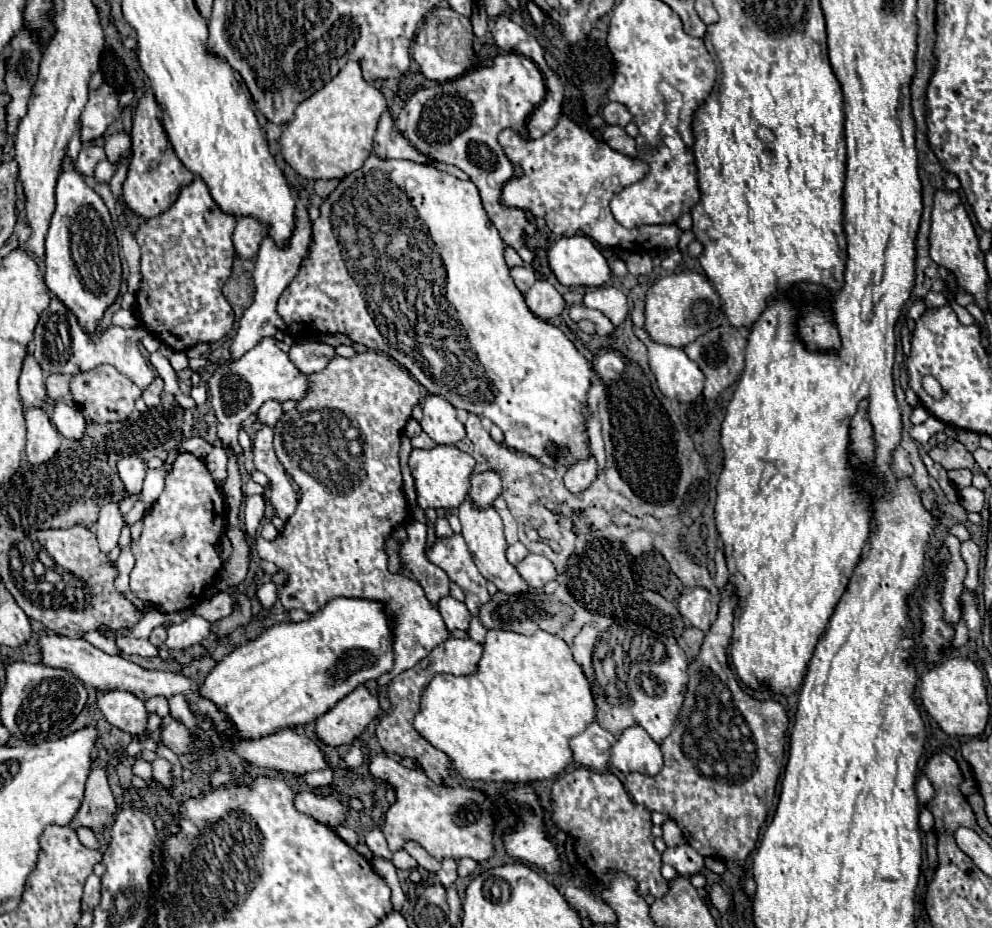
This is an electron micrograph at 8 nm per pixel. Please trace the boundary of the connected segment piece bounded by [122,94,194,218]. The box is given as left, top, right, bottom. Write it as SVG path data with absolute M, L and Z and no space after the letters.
M144 94L134 112L132 124L132 148L128 154L128 176L122 184L122 200L124 204L142 218L160 216L170 208L170 204L178 198L180 190L194 180L194 174L178 160L168 142L166 130L162 126L162 108L156 104L152 94Z

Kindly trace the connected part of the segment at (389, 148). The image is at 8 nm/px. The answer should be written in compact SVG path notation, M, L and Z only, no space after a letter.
M386 110L378 122L378 130L374 136L374 152L382 158L406 158L406 160L414 160L422 164L436 162L430 156L424 156L410 146L410 142L398 132L390 110Z

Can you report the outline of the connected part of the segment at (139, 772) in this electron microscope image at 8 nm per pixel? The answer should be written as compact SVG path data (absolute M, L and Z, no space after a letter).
M138 758L134 764L134 775L142 778L146 782L153 781L152 766L151 763Z

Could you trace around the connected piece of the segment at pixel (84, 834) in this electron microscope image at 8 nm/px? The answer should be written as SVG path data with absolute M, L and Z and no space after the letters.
M80 827L77 829L77 835L80 842L82 842L82 844L84 844L84 846L86 846L87 848L93 850L99 849L100 846L99 842L96 839L94 833L90 829L85 827Z

